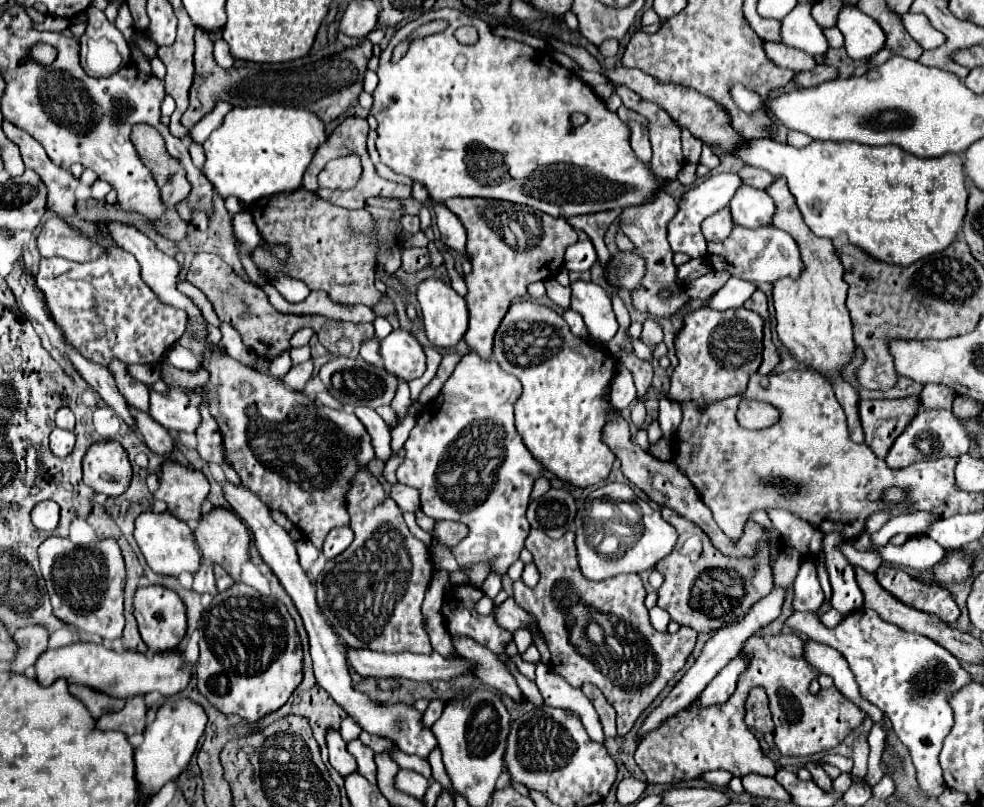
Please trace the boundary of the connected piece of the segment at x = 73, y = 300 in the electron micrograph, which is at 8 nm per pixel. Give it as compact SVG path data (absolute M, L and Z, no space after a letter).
M113 246L105 256L93 262L78 263L64 258L42 258L35 276L39 290L45 294L49 312L53 320L61 326L67 340L89 360L99 364L109 364L109 360L119 358L127 364L159 364L163 354L175 344L187 324L187 314L169 304L163 304L157 294L143 282L141 268L135 256Z

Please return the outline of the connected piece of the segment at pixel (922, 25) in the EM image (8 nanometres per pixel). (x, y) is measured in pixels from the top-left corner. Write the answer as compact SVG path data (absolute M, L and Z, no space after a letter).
M907 12L901 16L901 22L903 22L905 30L913 36L913 40L917 40L921 44L923 50L933 50L933 48L939 48L941 44L945 44L943 32L933 28L933 24L927 20L925 14Z

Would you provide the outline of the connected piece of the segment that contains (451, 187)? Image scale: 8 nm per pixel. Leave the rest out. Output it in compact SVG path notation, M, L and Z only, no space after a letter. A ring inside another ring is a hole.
M453 8L423 14L391 38L379 56L377 76L379 84L371 94L373 106L369 114L377 120L375 148L381 162L395 174L421 182L429 196L439 202L455 196L493 198L525 204L551 216L571 218L639 204L641 200L649 200L657 186L663 184L653 176L649 166L633 156L629 148L629 128L575 72L559 66L543 50L491 34L491 26L483 18L467 16ZM433 18L449 20L449 28L441 34L413 38L403 60L391 64L393 48L409 40L415 28ZM463 24L473 24L479 30L479 40L473 46L459 44L453 34ZM571 112L583 112L587 124L573 128L569 122Z

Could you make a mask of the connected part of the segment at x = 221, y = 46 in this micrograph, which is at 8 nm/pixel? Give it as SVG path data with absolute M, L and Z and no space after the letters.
M223 38L215 40L215 60L223 68L231 68L233 66L233 56L229 52L229 44Z

